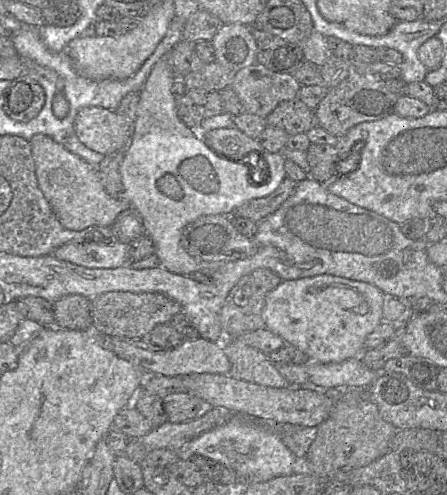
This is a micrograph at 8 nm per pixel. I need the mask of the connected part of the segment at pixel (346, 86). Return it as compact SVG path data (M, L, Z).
M351 73L340 84L328 89L314 110L318 126L338 138L342 137L358 124L380 120L394 113L397 101L406 95L405 89L406 83L401 79L374 80L361 73Z

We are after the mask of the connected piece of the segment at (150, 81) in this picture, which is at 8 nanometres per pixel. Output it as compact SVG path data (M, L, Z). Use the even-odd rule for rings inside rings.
M164 55L152 68L143 88L140 91L140 100L137 106L134 133L131 143L120 164L119 172L123 184L124 200L141 216L145 227L145 234L149 236L155 246L155 255L159 258L161 266L171 273L188 275L201 272L211 275L225 262L208 262L197 259L188 254L181 244L184 228L191 222L206 215L230 215L233 211L252 199L266 197L274 192L286 177L284 170L285 158L280 153L268 151L251 152L255 155L250 164L241 164L233 160L216 155L202 141L202 136L196 130L188 128L177 116L175 96L171 88L175 75ZM257 155L264 159L260 166ZM252 170L259 170L257 178Z

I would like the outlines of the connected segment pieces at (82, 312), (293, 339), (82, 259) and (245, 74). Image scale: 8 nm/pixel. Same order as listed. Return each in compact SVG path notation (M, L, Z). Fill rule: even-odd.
M66 295L52 303L54 327L74 331L91 331L90 300L81 295Z
M329 274L282 280L266 296L263 320L266 329L280 336L286 345L297 347L309 357L310 362L338 363L360 357L367 350L364 349L365 338L383 322L384 298L384 293L372 284Z
M95 241L68 242L49 255L85 268L114 269L128 263L127 250L128 246L119 242L107 245Z
M258 63L238 70L231 84L244 111L263 118L280 102L297 98L300 88L293 75L273 72Z

